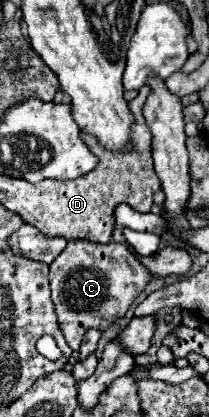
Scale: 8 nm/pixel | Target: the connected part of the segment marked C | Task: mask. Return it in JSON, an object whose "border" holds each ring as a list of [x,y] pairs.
{"border":[[[69,241],[63,253],[49,265],[49,281],[51,281],[51,299],[55,303],[55,311],[59,317],[59,327],[73,351],[79,351],[81,339],[87,329],[97,327],[99,331],[105,331],[117,317],[123,317],[129,309],[129,305],[135,301],[135,297],[145,289],[145,285],[151,281],[149,271],[135,259],[135,255],[129,251],[123,243],[89,243],[89,241]]]}

